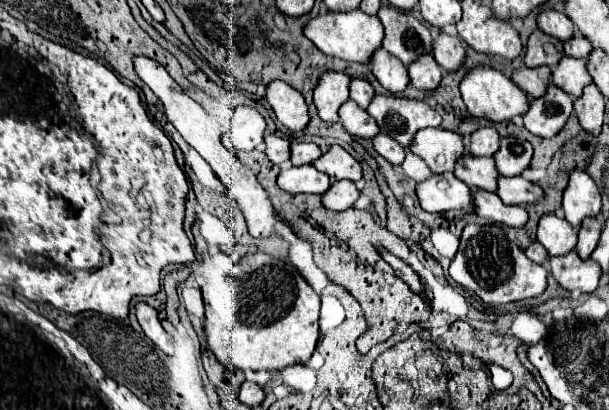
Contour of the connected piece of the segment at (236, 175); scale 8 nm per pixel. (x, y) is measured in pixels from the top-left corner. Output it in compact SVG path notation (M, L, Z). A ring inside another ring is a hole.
M133 56L133 68L137 72L137 76L153 90L153 94L161 100L163 108L165 108L165 116L167 120L179 130L179 134L183 136L183 140L193 146L211 166L211 170L215 172L215 176L223 182L223 186L233 194L233 198L239 202L241 210L243 210L243 216L247 220L247 226L249 226L249 232L251 236L259 238L259 236L271 236L275 234L275 220L277 220L277 212L273 210L271 202L269 202L269 196L267 192L263 190L263 186L257 182L255 174L243 166L239 162L239 158L225 148L225 144L221 142L219 134L211 134L211 124L209 124L209 116L207 112L195 102L191 100L181 88L179 84L151 58L147 56Z

